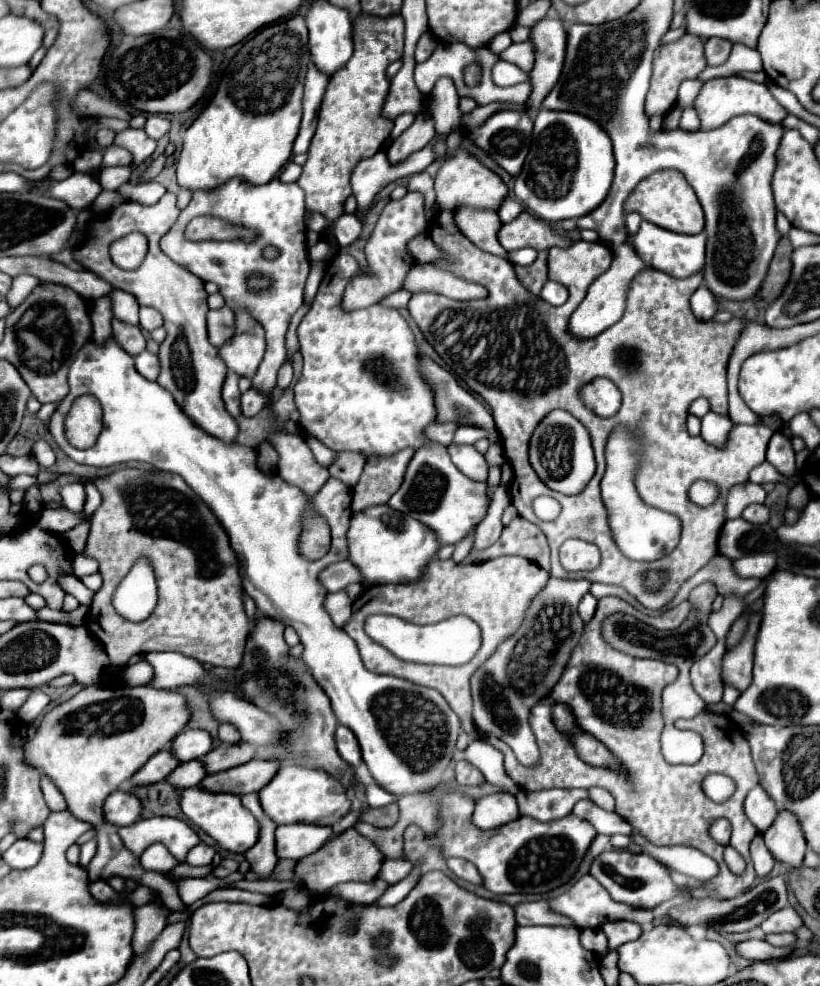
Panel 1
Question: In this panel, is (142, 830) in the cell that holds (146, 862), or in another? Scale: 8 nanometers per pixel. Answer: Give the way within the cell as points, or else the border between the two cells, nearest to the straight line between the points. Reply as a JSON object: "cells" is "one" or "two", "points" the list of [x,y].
{"cells":"two","points":[[140,857],[149,845],[163,843],[178,863]]}

